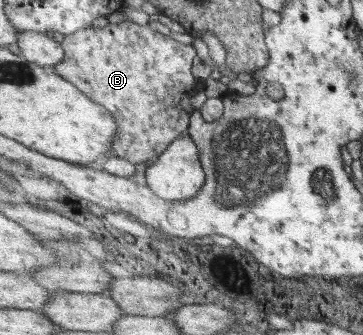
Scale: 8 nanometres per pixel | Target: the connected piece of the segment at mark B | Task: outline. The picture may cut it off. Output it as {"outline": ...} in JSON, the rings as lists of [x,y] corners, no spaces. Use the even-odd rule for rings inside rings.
{"outline":[[[132,23],[108,24],[105,27],[90,27],[67,35],[62,43],[65,58],[52,69],[64,79],[76,84],[78,89],[100,101],[115,117],[118,131],[112,144],[112,151],[132,163],[146,163],[157,160],[181,135],[188,133],[190,117],[195,107],[192,100],[203,93],[203,85],[195,76],[193,66],[197,49],[193,44],[184,44],[172,37],[164,36],[150,25]]]}

